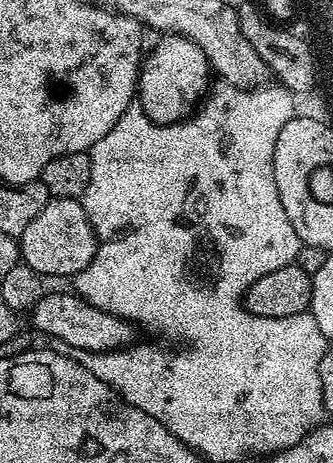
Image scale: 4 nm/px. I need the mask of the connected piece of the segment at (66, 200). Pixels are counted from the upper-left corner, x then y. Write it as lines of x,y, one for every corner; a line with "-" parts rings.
72,197
50,198
39,215
21,232
18,249
21,252
22,262
42,277
48,277
48,275
63,275
66,279
76,277
77,272
86,269
97,255
93,224
89,222
89,217
85,214
84,204

